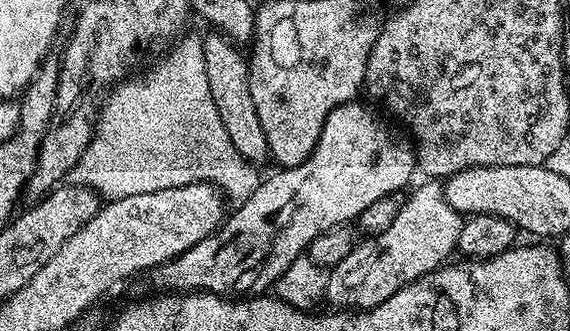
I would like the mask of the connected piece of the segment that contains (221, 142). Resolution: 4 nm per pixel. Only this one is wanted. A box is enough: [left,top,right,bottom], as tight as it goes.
[70,38,262,205]

